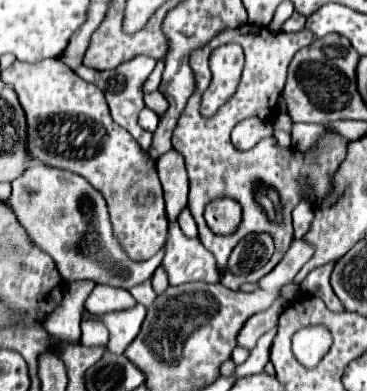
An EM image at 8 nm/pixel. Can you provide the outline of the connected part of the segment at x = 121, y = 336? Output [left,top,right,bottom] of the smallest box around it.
[101,304,145,355]

